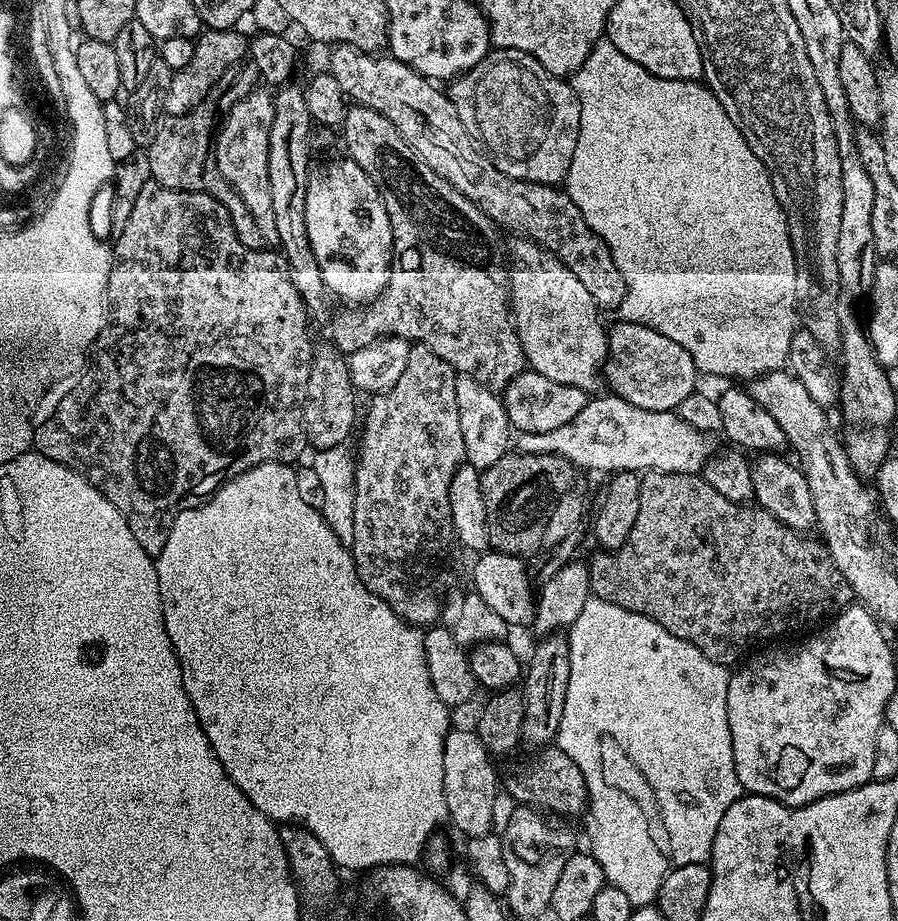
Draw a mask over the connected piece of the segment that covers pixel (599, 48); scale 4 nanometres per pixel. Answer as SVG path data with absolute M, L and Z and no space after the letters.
M601 38L592 47L586 62L582 62L580 69L572 73L570 83L580 103L580 129L578 146L574 146L574 158L570 158L566 191L574 206L582 210L586 226L602 238L622 274L624 301L620 303L619 315L635 324L648 324L658 330L658 334L666 334L666 338L674 338L674 342L678 342L678 346L694 358L697 373L729 376L732 382L751 382L767 372L781 371L788 363L791 339L802 320L800 309L796 307L796 255L768 168L758 154L750 150L738 126L730 122L730 114L722 110L722 102L718 102L708 85L700 80L671 80L650 74L638 66L638 62L626 58L626 54L622 54L622 50L618 50L618 46L611 44L607 38Z

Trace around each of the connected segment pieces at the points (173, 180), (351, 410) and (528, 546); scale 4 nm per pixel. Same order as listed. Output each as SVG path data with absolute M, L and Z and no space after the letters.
M251 62L241 63L238 70L229 71L222 77L212 95L206 97L197 108L190 110L185 116L168 116L165 124L163 121L157 127L155 138L146 148L152 171L151 179L155 183L179 192L205 192L215 196L218 202L222 202L222 206L226 206L232 219L234 234L238 234L238 242L251 248L264 248L266 242L262 238L262 230L258 230L254 218L250 218L250 210L246 210L242 198L238 198L238 194L226 182L226 178L220 176L216 165L214 137L218 131L216 104L221 104L221 109L224 110L234 107L257 87L259 80L258 70Z
M336 346L317 347L310 370L308 396L304 400L304 433L313 449L338 447L349 443L348 435L351 434L352 427L355 424L357 427L358 424L356 396L358 397L358 389L353 386L348 373L345 353Z
M510 450L494 466L480 473L482 482L482 502L486 502L486 526L488 543L497 552L505 552L521 558L528 558L531 552L541 551L548 513L554 505L573 487L573 465L566 458L554 454L530 454L519 450Z

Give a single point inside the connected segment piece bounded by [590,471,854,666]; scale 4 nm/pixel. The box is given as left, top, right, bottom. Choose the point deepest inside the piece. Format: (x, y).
(717, 574)

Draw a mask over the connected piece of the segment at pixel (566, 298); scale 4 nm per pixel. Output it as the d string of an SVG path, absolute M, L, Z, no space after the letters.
M527 238L513 240L516 241L506 248L506 256L510 261L508 294L512 321L516 324L527 367L554 382L562 382L562 386L578 386L583 392L599 393L606 384L602 373L608 358L608 333L606 324L600 321L601 309L596 307L594 298L590 298L586 286L582 286L579 278L555 254Z

